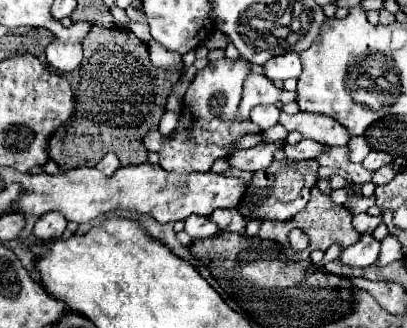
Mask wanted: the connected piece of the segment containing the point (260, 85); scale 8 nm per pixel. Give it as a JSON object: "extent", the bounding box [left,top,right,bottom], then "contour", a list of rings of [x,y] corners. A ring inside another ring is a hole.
{"extent":[240,73,294,117],"contour":[[[250,73],[244,81],[244,95],[240,103],[240,113],[244,117],[250,115],[252,107],[262,103],[290,103],[294,101],[294,93],[286,89],[278,89],[272,81],[262,77],[260,73]]]}

